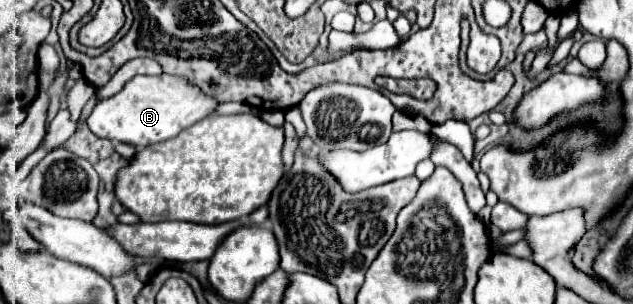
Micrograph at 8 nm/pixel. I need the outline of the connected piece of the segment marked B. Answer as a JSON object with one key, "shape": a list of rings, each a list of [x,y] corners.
{"shape":[[[163,73],[161,77],[135,75],[129,79],[119,93],[109,99],[103,99],[87,119],[89,129],[97,137],[111,141],[131,143],[137,149],[167,141],[175,137],[181,129],[197,123],[199,119],[213,113],[217,101],[203,95],[197,87],[189,85],[185,79]]]}

